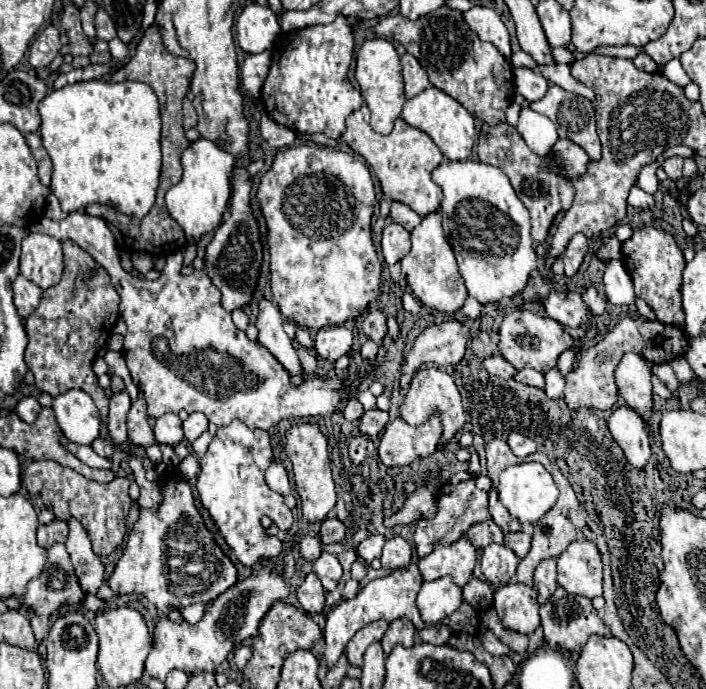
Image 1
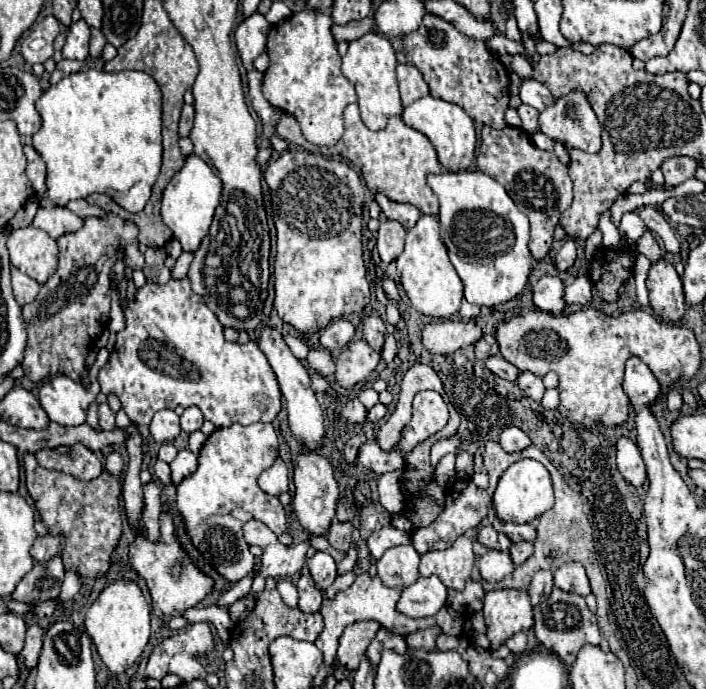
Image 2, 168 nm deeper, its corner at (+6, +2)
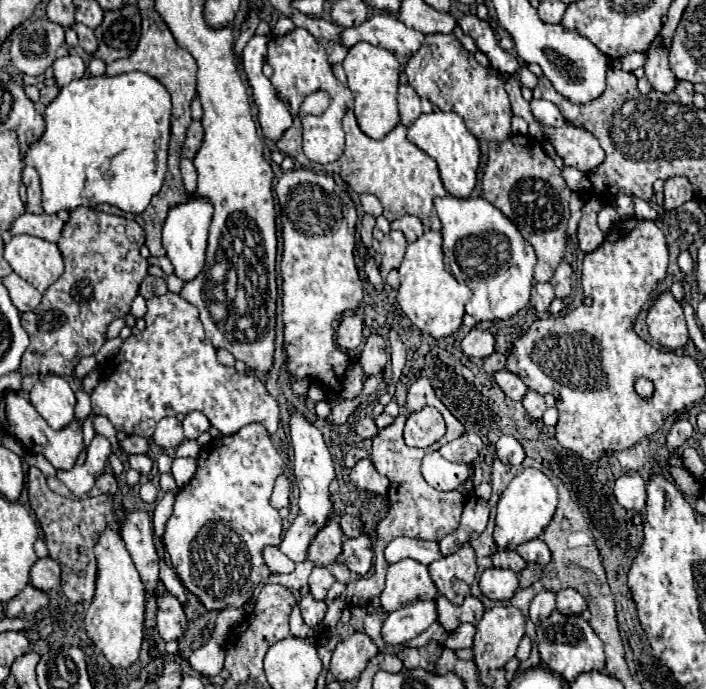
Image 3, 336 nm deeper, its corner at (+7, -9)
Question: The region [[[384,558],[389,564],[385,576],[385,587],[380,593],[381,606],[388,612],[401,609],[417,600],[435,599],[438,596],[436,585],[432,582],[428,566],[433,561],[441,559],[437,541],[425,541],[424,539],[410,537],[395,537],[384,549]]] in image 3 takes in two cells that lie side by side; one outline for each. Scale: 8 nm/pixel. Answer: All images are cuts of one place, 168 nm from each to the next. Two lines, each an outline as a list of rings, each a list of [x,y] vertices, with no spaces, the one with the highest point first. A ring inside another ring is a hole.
[[[395,537],[384,549],[384,558],[387,564],[398,563],[401,559],[414,559],[430,565],[433,561],[441,559],[437,541],[425,541],[424,539],[410,537]]]
[[[401,559],[389,564],[385,587],[380,593],[381,606],[388,612],[401,609],[417,600],[435,599],[438,596],[428,566],[414,559]]]

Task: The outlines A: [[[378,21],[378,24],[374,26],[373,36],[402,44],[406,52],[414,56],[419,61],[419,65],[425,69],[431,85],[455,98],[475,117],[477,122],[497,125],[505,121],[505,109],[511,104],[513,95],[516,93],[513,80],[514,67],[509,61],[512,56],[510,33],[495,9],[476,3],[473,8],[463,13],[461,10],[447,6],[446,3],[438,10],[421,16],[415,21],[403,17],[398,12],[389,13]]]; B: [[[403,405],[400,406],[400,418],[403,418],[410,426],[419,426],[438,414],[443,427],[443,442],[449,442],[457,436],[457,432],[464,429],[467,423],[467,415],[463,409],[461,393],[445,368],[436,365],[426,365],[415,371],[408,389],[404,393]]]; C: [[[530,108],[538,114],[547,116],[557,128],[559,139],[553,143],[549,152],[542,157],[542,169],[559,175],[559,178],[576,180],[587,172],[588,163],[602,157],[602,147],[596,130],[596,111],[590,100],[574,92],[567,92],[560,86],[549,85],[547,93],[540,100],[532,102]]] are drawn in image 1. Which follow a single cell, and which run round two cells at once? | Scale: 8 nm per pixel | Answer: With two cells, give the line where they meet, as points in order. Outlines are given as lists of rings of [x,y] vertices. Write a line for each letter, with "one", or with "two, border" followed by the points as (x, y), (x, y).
A: two, border (463, 13), (463, 20), (476, 35), (483, 41), (492, 43), (508, 60)
B: one
C: two, border (559, 138), (568, 137), (579, 145), (591, 159)

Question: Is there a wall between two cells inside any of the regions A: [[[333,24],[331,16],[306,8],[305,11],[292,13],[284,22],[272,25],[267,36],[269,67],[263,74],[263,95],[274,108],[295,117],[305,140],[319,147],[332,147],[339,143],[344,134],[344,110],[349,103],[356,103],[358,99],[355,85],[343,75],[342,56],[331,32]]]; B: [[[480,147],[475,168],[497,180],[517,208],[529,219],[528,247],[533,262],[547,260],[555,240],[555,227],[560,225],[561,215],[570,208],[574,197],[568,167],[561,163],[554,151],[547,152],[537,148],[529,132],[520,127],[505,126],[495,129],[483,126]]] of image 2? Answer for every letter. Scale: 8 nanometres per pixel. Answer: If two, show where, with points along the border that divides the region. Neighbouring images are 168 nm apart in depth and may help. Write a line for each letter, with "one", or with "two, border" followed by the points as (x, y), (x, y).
A: one
B: one

